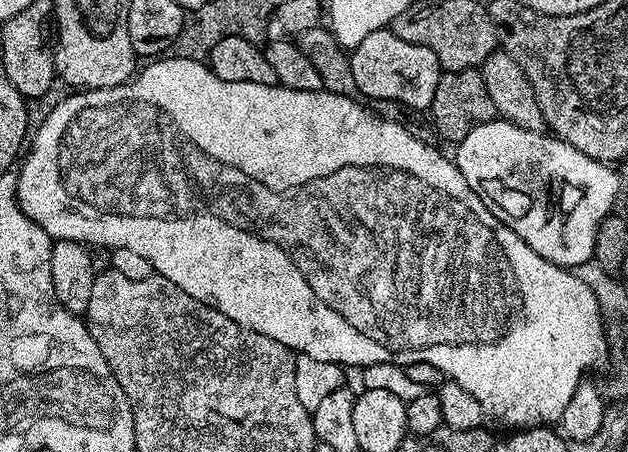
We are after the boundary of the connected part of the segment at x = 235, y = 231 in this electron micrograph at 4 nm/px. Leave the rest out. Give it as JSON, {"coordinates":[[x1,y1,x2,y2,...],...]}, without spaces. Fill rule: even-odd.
{"coordinates":[[163,55,144,64,147,66,144,69,142,66,126,85,108,89,75,91,72,92,72,97,57,102,52,107,51,114,40,123,39,130,36,133,34,130,33,140,30,142,30,145,32,144,31,154,27,158,25,158,26,156,22,158,23,166,21,166,21,161,17,169,17,196,21,211,25,211,25,215,39,224,55,241,79,241,88,247,104,245,104,250,107,251,129,247,129,251,141,255,141,259,148,261,158,276,177,283,177,287,181,287,181,291,185,291,185,295,193,295,193,299,221,311,221,315,233,319,233,323,237,323,242,329,260,333,269,339,277,339,277,343,285,343,285,347,289,347,296,354,337,363,344,367,350,367,350,365,362,367,373,363,393,363,410,367,417,363,433,363,433,367,437,367,443,372,444,378,456,381,461,387,465,387,465,391,469,395,476,397,488,418,496,417,503,425,515,425,513,427,550,426,562,418,563,412,569,407,569,399,573,399,577,387,584,380,583,372,591,368,594,370,600,364,602,356,608,353,609,344,597,297,581,279,577,279,570,268,546,261,541,255,537,255,537,251,533,251,533,247,529,247,529,243,525,243,525,239,521,239,509,226,498,221,493,215,493,211,489,211,486,203,475,194,473,187,469,187,469,183,465,183,465,175,461,175,461,171,448,154,446,157,445,154,438,153,433,146,426,145,419,137,414,137,405,126,398,125,395,121,386,121,385,118,370,113,365,106,358,105,360,102,356,98,329,93,324,88,288,89,287,86,278,83,262,85,252,81,226,81,211,70,210,64,203,62,202,65,199,61,202,60,195,57]]}

